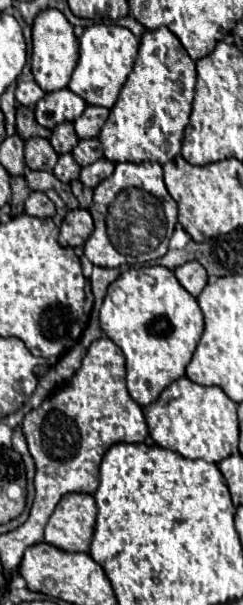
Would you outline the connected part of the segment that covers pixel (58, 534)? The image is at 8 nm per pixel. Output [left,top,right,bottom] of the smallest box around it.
[44,493,94,553]

